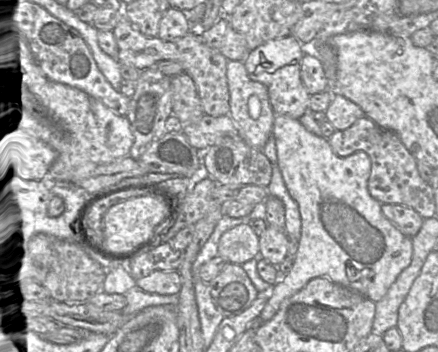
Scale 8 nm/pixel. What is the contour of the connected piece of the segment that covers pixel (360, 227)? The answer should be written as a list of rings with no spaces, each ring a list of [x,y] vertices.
[[[275,115],[272,135],[276,143],[276,165],[281,171],[290,196],[299,207],[301,237],[293,266],[287,275],[281,277],[272,286],[270,298],[259,316],[260,319],[263,322],[271,320],[284,300],[318,277],[326,277],[374,303],[380,301],[399,274],[410,265],[413,247],[411,238],[404,235],[382,214],[382,204],[368,191],[368,179],[371,172],[369,156],[363,151],[358,151],[347,157],[339,157],[332,150],[327,138],[311,133],[298,119],[284,115]]]

